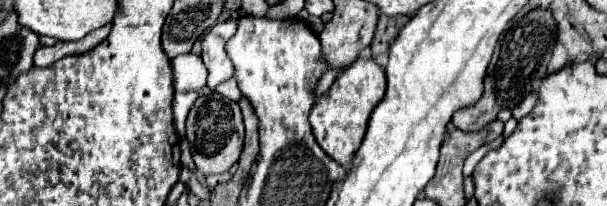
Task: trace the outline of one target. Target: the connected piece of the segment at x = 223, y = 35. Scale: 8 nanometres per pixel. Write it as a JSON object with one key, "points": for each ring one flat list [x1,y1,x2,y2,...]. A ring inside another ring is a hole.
{"points":[[226,20,212,26,212,30,202,40,202,60,210,72,208,88,216,88,218,84,234,76,234,66,226,54,226,42,234,36,234,32,236,32,236,22]]}

